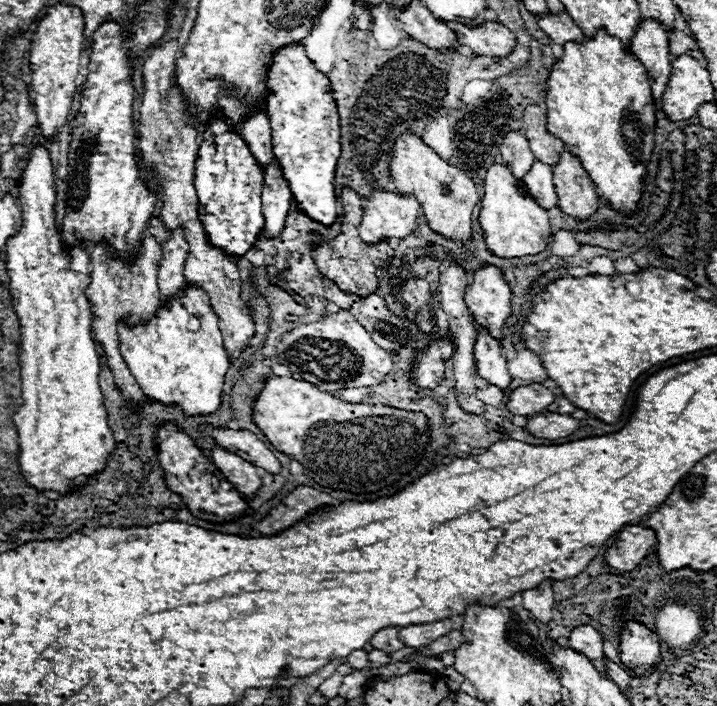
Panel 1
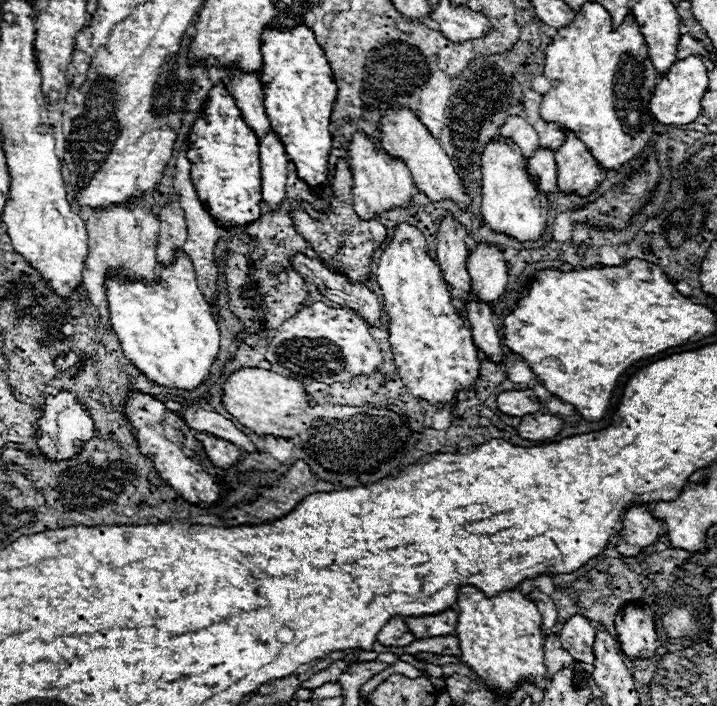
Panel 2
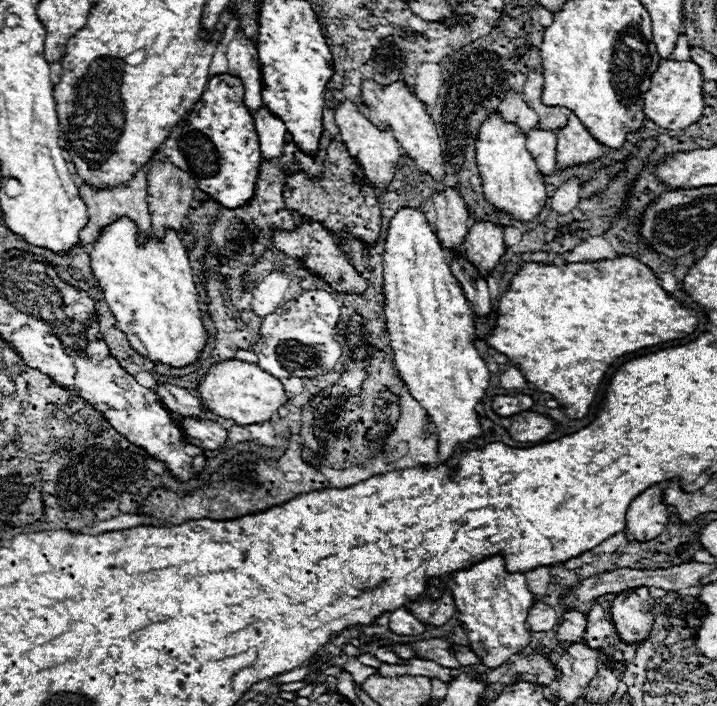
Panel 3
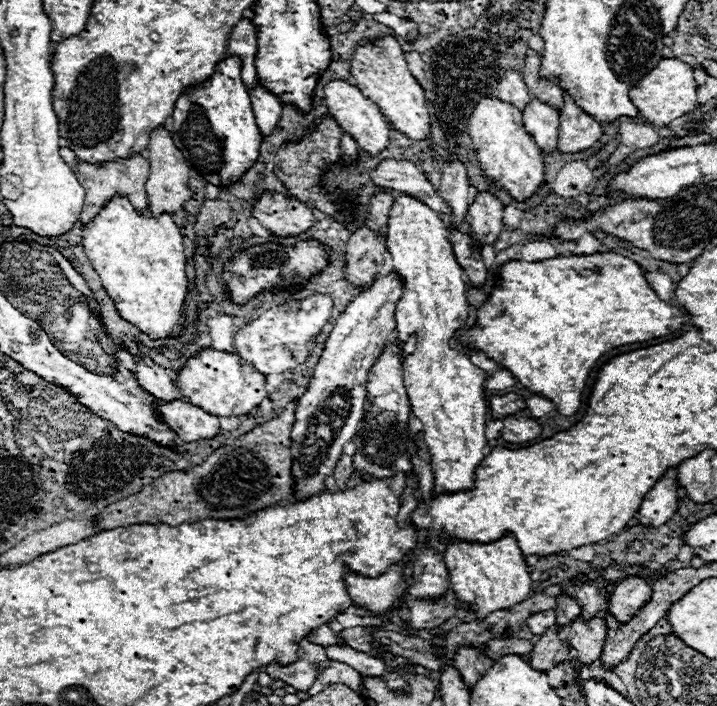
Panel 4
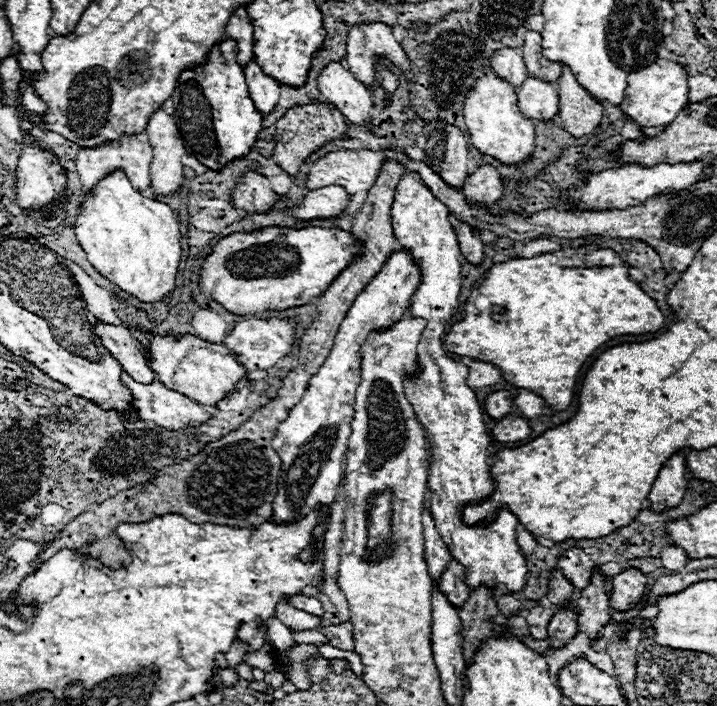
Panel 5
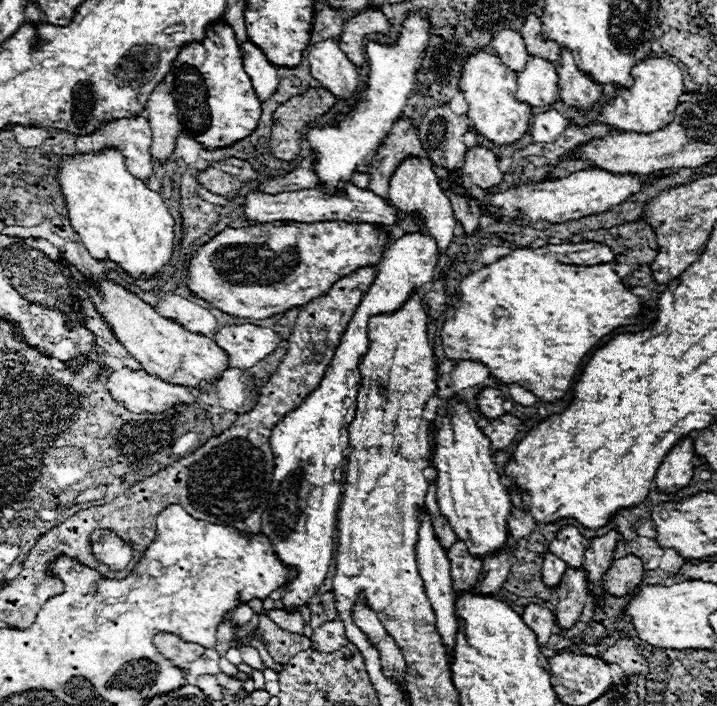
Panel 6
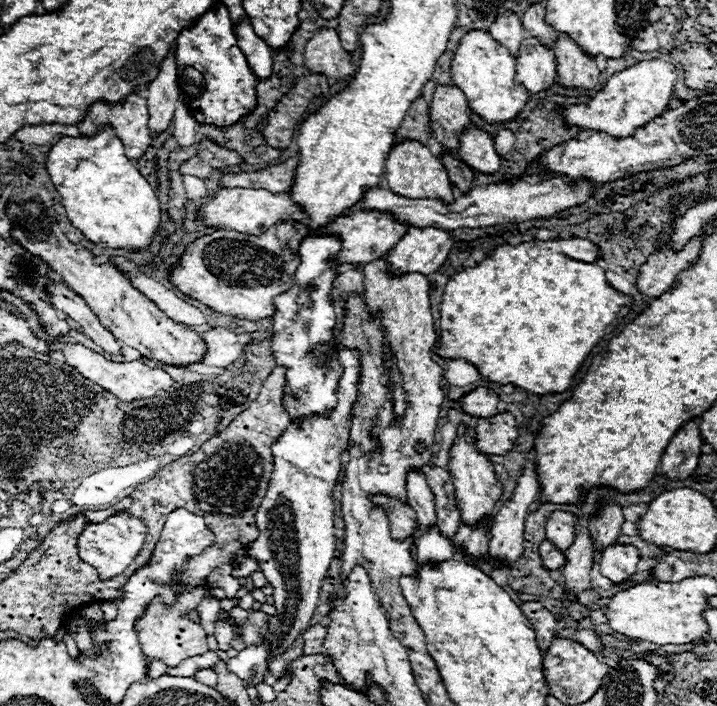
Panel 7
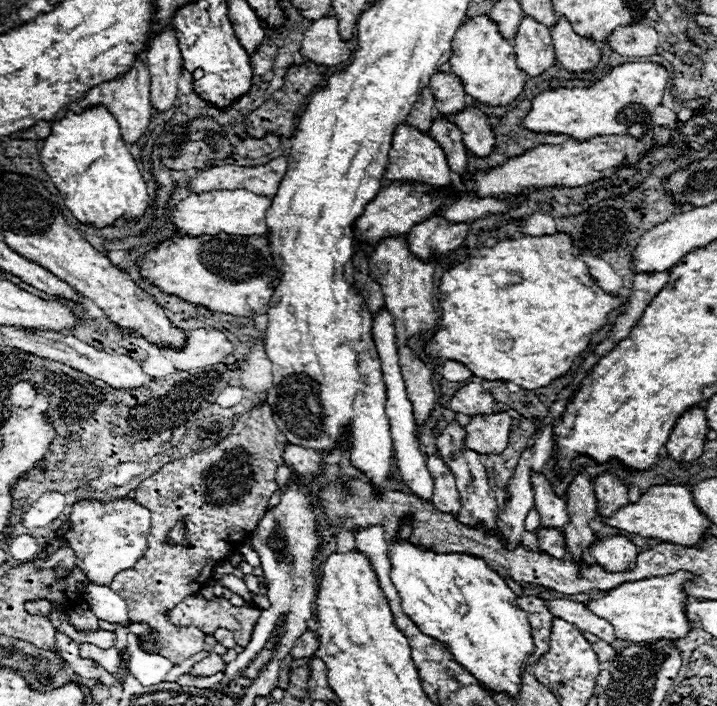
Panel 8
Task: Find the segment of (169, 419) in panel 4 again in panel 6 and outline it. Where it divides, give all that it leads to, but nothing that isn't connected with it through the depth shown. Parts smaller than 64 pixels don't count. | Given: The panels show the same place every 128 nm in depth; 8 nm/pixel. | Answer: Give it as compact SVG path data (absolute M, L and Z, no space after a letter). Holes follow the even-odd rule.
M122 368L112 372L106 378L106 388L112 392L114 400L122 400L130 412L166 412L176 404L194 404L194 396L182 388L172 386L144 370L132 372L130 368Z

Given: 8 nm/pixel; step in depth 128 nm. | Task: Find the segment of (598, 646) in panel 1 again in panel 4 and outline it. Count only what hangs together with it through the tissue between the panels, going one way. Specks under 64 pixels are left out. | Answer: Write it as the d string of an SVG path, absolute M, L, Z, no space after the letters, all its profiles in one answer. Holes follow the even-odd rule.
M558 596L556 600L558 600L558 606L556 606L556 620L558 622L556 624L560 628L564 628L568 622L574 622L582 614L580 604L574 598L570 598L570 596Z

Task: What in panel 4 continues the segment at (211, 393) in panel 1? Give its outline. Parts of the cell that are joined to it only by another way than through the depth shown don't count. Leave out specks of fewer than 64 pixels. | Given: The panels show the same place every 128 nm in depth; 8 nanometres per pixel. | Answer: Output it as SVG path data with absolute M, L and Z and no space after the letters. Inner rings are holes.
M114 196L102 212L82 228L82 246L86 250L86 256L92 264L92 268L98 272L104 290L114 300L118 314L148 334L152 340L164 340L164 338L178 338L184 332L184 302L188 294L188 276L186 276L186 256L184 256L184 244L182 234L178 226L174 224L170 214L162 214L160 218L152 218L150 214L140 216L134 206L128 202L128 198Z

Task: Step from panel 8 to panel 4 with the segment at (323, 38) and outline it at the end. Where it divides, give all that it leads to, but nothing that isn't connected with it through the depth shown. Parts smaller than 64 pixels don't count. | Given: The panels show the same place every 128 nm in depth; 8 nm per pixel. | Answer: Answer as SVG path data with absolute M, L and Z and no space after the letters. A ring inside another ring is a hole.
M332 80L326 88L324 88L324 94L326 94L326 106L328 106L328 112L332 118L336 118L338 126L342 126L344 132L348 132L362 150L366 150L370 156L376 156L380 154L382 150L386 150L388 142L390 142L390 124L384 120L382 112L378 110L378 106L364 98L364 94L350 86L348 82L340 82L340 80Z

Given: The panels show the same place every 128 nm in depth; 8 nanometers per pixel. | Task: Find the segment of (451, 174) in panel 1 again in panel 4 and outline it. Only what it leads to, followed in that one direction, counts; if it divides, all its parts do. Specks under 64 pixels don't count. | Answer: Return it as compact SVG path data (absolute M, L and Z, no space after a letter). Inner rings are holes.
M392 36L380 40L378 46L360 46L352 58L352 76L358 90L380 108L394 130L402 132L410 140L426 140L430 136L430 114L424 90L410 74L400 44Z

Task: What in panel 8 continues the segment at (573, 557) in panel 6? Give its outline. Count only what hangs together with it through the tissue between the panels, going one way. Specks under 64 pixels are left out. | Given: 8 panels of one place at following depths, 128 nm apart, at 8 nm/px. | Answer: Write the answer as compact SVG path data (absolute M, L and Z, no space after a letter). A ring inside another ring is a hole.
M532 474L532 488L534 488L534 508L540 514L542 526L564 530L564 526L570 522L566 500L554 494L552 484L544 474Z

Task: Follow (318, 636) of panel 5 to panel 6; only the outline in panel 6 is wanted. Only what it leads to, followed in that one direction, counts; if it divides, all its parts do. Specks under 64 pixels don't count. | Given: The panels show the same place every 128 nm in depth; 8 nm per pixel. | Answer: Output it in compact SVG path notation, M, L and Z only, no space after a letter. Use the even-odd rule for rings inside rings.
M270 610L268 616L280 626L290 630L292 634L304 634L304 618L298 612L286 612L286 610Z

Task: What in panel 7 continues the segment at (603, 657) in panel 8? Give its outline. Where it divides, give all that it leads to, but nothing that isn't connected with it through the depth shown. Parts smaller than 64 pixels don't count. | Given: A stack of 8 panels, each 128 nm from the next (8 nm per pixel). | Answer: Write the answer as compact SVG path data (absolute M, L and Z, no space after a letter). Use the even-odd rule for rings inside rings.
M564 628L564 630L558 630L558 636L560 638L572 638L576 642L580 642L582 646L588 646L588 650L592 650L592 652L600 652L600 648L602 648L602 644L598 642L598 636L592 630Z

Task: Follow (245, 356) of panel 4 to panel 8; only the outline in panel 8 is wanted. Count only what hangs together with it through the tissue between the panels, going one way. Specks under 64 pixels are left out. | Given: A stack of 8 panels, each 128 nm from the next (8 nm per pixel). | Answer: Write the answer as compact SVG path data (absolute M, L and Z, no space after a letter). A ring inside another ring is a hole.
M200 328L188 332L188 342L182 350L176 352L172 348L160 348L160 352L170 358L178 370L190 370L220 364L234 352L234 346L220 330Z

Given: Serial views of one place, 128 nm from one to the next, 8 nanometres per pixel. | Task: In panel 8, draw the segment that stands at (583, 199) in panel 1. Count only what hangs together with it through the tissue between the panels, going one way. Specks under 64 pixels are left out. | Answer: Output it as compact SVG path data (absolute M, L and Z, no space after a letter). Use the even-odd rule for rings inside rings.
M558 20L556 26L550 28L552 44L556 52L556 60L568 72L590 72L600 62L600 50L596 42L588 38L580 38L572 32L568 20Z

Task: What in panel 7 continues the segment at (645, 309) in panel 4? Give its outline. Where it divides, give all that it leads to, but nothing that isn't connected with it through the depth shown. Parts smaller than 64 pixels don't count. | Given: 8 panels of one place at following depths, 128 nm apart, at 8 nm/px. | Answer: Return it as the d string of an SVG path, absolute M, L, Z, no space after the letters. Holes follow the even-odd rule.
M534 240L534 242L524 242L524 244L518 244L518 246L498 246L492 254L486 256L486 260L482 260L480 264L476 264L474 268L466 268L458 274L454 274L450 278L450 282L446 284L446 290L444 290L444 298L440 304L440 329L438 334L438 348L436 348L436 354L442 356L442 358L464 358L468 360L470 364L474 364L482 376L486 376L488 380L492 382L498 382L498 384L514 384L514 386L520 386L524 388L526 392L532 392L532 394L556 394L556 392L564 392L570 388L572 384L572 378L574 374L578 372L582 360L590 354L592 346L596 346L602 336L614 332L614 328L618 326L618 322L624 318L624 314L630 310L632 306L632 298L614 290L608 282L606 282L606 270L600 268L598 264L588 264L588 262L578 262L578 260L572 260L572 258L566 258L564 254L558 254L558 252L552 252L550 250L550 240L548 242L542 242L542 240Z

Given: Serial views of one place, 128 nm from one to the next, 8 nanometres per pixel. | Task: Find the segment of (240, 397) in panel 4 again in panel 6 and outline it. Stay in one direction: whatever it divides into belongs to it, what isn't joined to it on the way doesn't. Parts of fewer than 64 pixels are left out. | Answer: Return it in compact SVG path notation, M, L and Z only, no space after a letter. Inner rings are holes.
M70 266L72 276L80 286L92 296L94 306L100 310L102 318L112 324L112 330L116 332L116 338L130 350L130 354L142 364L148 374L156 374L160 380L186 386L186 388L200 388L200 382L206 380L208 384L214 384L222 378L222 372L228 370L228 354L216 346L214 340L208 336L200 336L194 332L188 332L184 326L176 324L174 320L162 318L150 304L142 302L138 296L126 292L122 286L102 280L100 290L90 288L82 282L80 274Z

